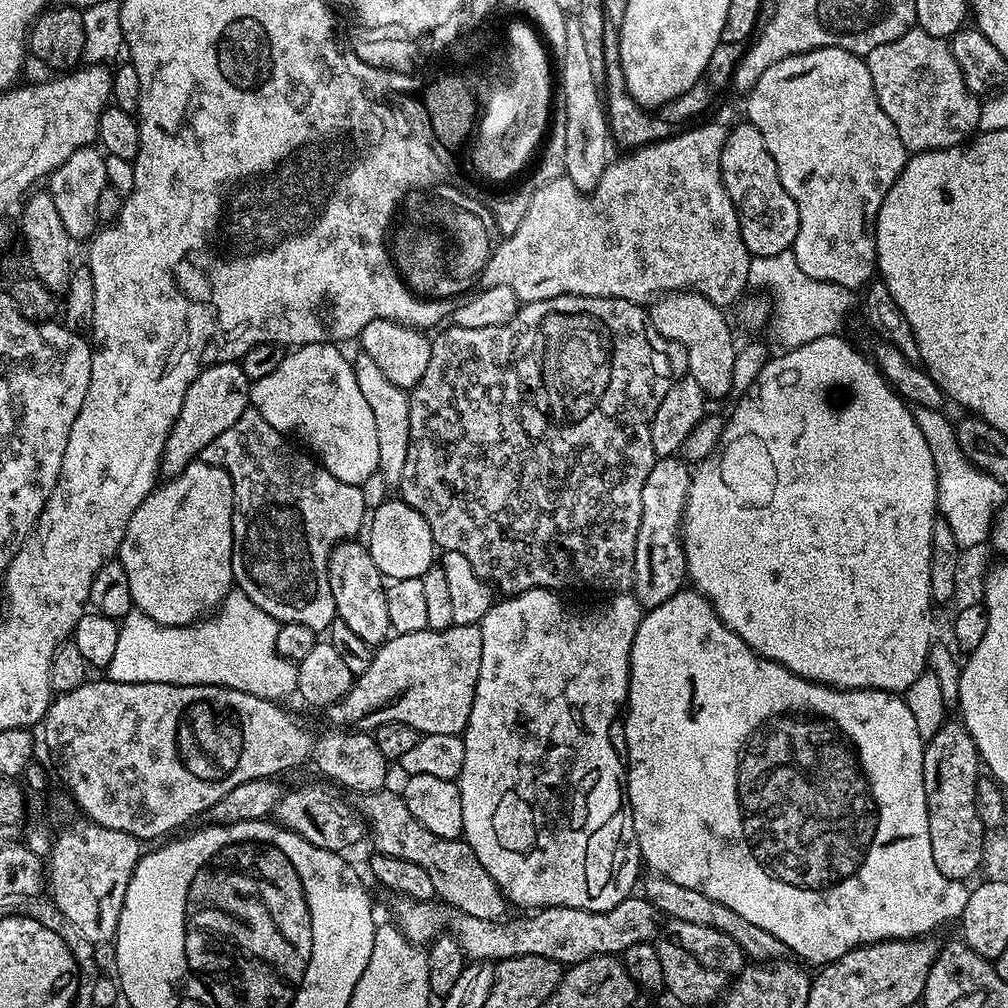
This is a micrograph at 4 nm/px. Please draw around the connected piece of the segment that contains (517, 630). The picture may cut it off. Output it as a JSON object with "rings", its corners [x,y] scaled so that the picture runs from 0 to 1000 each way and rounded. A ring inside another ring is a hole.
{"rings":[[[527,583],[521,587],[501,590],[493,594],[488,604],[475,617],[478,629],[478,661],[474,661],[474,677],[470,685],[470,700],[466,704],[464,719],[459,724],[462,740],[462,756],[454,771],[458,788],[459,833],[474,847],[474,855],[482,859],[482,867],[500,885],[500,892],[518,901],[535,903],[546,900],[571,900],[581,904],[603,904],[618,892],[628,888],[636,872],[637,850],[634,841],[624,840],[624,845],[583,845],[587,829],[591,829],[617,802],[617,750],[605,740],[604,721],[607,714],[616,709],[623,693],[623,670],[625,669],[625,645],[629,641],[631,626],[640,604],[635,602],[627,587],[608,590],[596,603],[588,607],[570,607],[560,600],[555,586],[547,583]]]}

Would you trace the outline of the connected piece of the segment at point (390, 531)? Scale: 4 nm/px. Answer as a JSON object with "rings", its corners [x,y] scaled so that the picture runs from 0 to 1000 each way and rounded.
{"rings":[[[390,494],[373,505],[368,505],[367,515],[363,520],[363,543],[371,562],[375,562],[377,570],[386,576],[399,573],[418,573],[431,561],[435,545],[427,530],[427,521],[423,514],[415,510],[402,496]]]}

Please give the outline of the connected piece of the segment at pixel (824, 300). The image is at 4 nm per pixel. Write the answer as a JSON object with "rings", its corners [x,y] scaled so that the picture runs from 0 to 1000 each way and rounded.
{"rings":[[[784,248],[767,254],[746,254],[742,281],[764,295],[764,326],[775,341],[773,344],[778,347],[808,339],[808,335],[832,330],[837,316],[845,310],[846,287],[812,280],[812,276],[796,272],[796,264],[792,264]]]}

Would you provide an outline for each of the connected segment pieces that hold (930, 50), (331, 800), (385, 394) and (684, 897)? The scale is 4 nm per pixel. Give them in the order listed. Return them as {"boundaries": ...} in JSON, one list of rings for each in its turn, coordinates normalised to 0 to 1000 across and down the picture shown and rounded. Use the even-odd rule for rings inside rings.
{"boundaries":[[[[907,26],[895,38],[863,50],[859,59],[871,101],[902,152],[944,147],[969,130],[974,99],[958,85],[940,40],[927,38]]],[[[316,776],[317,778],[304,778],[300,782],[294,783],[292,786],[289,786],[289,784],[283,785],[282,790],[280,793],[276,796],[276,800],[272,800],[272,804],[270,805],[269,808],[269,813],[273,814],[273,816],[277,817],[278,820],[283,821],[284,824],[286,825],[291,825],[292,827],[299,829],[304,833],[304,835],[308,835],[312,839],[315,839],[319,843],[327,843],[328,845],[336,845],[340,846],[342,844],[341,841],[349,841],[352,839],[353,836],[356,835],[357,832],[362,832],[363,829],[363,818],[361,815],[361,813],[357,811],[356,805],[352,801],[349,802],[347,799],[344,798],[343,795],[340,794],[339,791],[336,790],[338,787],[334,785],[332,781],[328,777],[325,776]]],[[[360,351],[349,357],[351,375],[355,375],[355,387],[363,394],[367,407],[371,410],[371,424],[375,431],[375,469],[376,475],[381,475],[389,482],[396,481],[399,474],[399,462],[403,462],[403,446],[407,446],[407,399],[406,390],[402,386],[391,383],[379,367],[371,360],[371,355]]],[[[640,868],[637,873],[637,881],[638,877],[638,891],[651,901],[656,910],[663,913],[688,915],[688,919],[700,919],[712,923],[716,927],[728,931],[730,938],[738,943],[739,949],[743,953],[750,952],[746,954],[751,957],[758,958],[763,954],[774,954],[779,951],[779,938],[776,935],[772,935],[772,931],[768,931],[768,927],[756,923],[756,919],[748,919],[744,915],[740,915],[740,911],[728,907],[728,903],[724,903],[724,899],[716,899],[716,895],[708,895],[692,883],[685,883],[685,879],[673,879],[673,875],[665,875],[665,871],[660,869]]]]}

